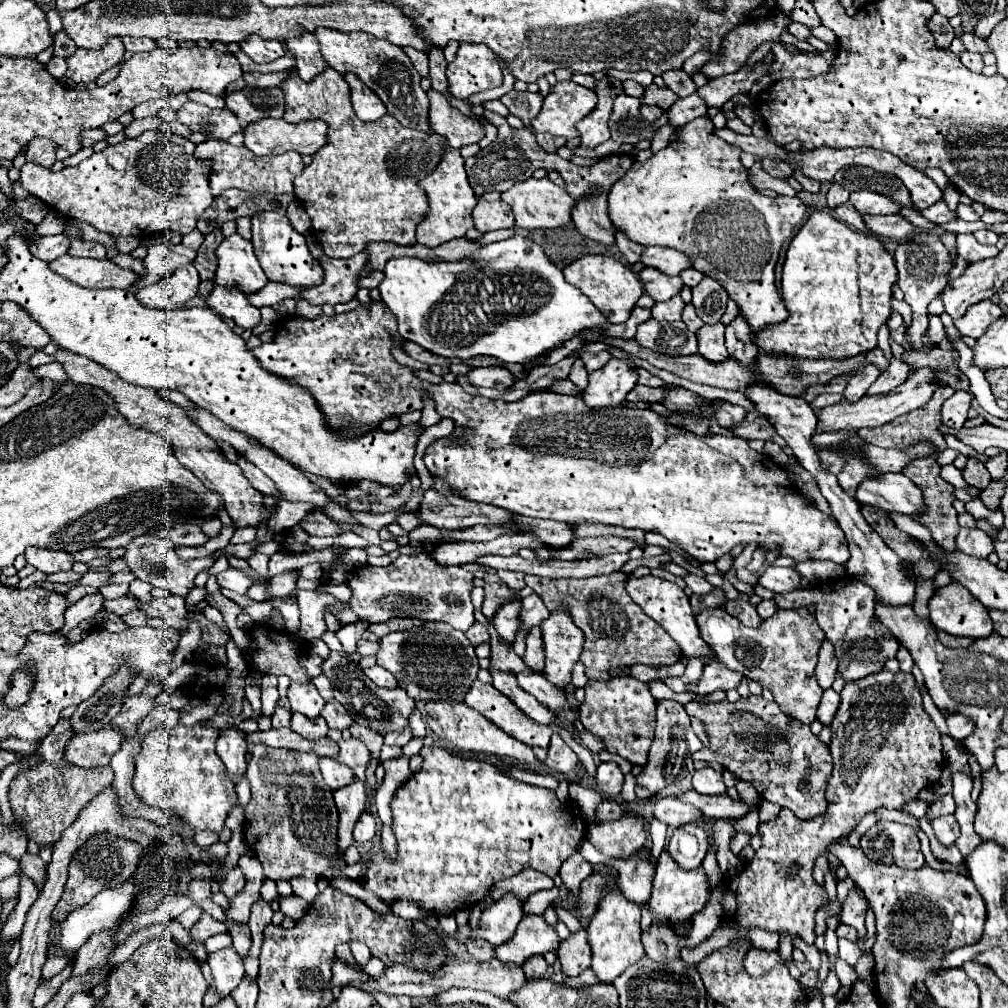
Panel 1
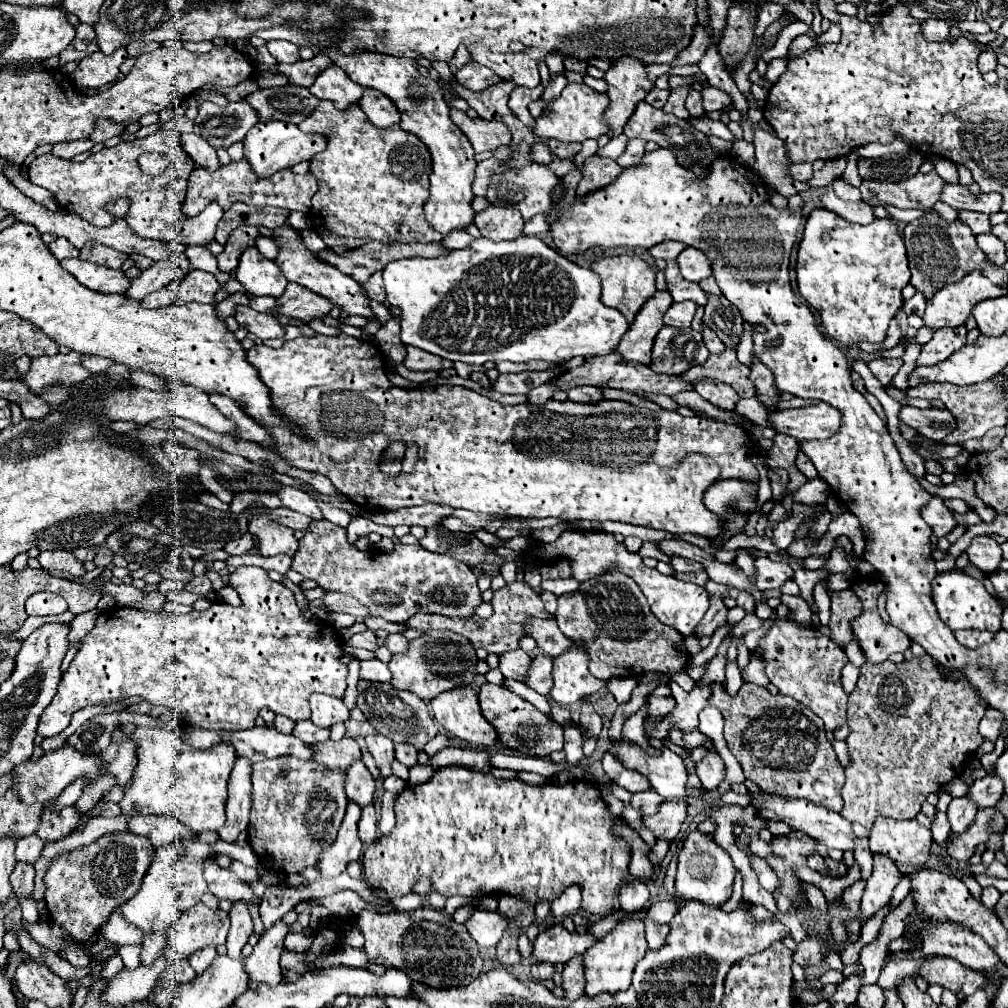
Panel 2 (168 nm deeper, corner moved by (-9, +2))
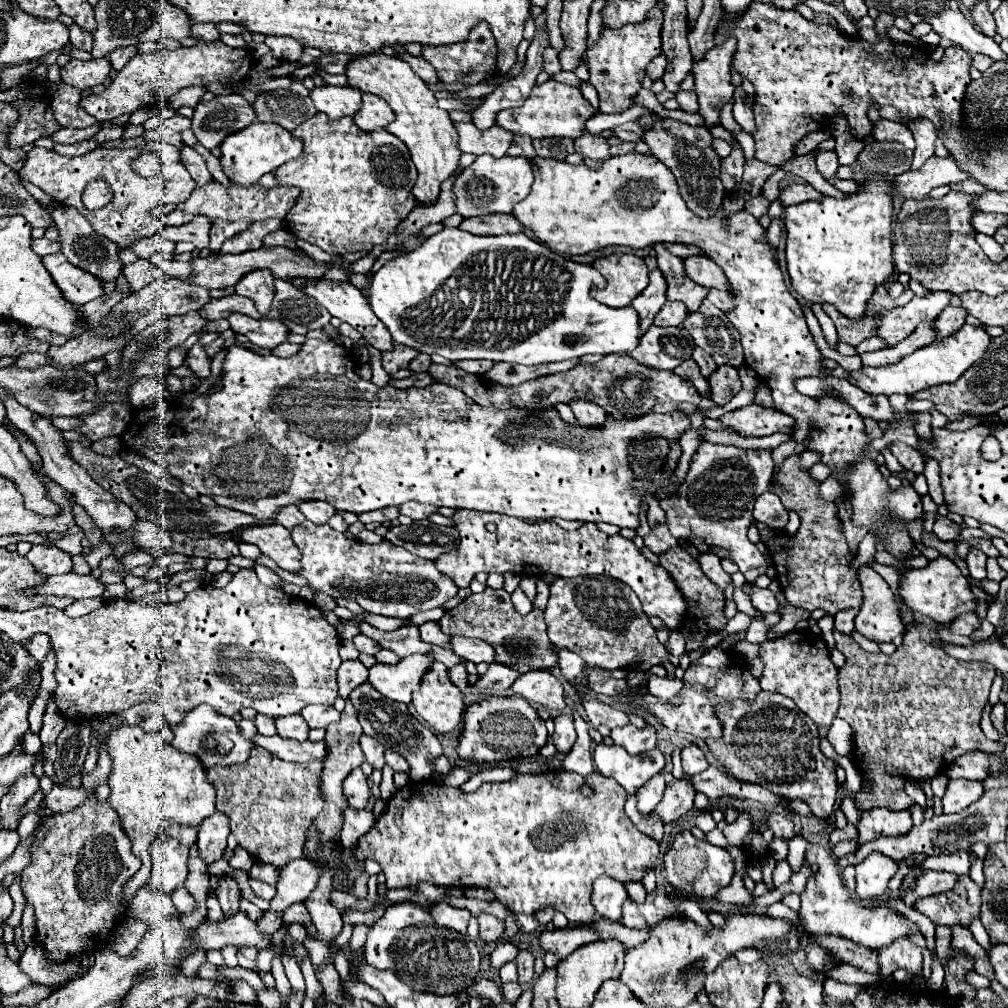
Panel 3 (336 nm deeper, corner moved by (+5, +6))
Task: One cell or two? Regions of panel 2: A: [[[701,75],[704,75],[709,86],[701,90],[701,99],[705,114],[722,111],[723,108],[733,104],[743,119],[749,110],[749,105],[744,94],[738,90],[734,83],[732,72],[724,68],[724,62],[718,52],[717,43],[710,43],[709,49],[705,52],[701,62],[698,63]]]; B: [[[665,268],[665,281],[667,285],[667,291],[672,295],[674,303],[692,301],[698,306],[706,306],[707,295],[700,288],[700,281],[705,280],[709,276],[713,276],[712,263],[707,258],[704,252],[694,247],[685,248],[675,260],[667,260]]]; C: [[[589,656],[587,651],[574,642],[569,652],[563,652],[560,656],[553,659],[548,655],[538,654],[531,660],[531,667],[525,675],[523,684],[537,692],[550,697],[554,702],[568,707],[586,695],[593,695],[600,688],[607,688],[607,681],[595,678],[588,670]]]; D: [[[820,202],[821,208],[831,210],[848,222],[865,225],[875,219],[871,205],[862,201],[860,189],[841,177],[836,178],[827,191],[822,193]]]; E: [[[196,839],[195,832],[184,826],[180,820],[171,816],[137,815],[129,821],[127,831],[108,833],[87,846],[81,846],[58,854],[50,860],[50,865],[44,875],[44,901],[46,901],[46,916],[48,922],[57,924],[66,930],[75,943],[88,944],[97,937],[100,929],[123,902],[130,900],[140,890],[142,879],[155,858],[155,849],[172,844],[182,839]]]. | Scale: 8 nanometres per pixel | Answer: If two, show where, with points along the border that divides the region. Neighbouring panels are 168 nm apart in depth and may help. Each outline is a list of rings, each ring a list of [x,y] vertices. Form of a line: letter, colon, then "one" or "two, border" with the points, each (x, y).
A: two, border (709, 85), (723, 89), (733, 103)
B: two, border (677, 259), (676, 263), (680, 273), (686, 279), (698, 283)
C: two, border (553, 659), (551, 670), (552, 683), (548, 695)
D: two, border (829, 188), (846, 200), (855, 201), (860, 199)
E: two, border (127, 831), (145, 835), (155, 848)

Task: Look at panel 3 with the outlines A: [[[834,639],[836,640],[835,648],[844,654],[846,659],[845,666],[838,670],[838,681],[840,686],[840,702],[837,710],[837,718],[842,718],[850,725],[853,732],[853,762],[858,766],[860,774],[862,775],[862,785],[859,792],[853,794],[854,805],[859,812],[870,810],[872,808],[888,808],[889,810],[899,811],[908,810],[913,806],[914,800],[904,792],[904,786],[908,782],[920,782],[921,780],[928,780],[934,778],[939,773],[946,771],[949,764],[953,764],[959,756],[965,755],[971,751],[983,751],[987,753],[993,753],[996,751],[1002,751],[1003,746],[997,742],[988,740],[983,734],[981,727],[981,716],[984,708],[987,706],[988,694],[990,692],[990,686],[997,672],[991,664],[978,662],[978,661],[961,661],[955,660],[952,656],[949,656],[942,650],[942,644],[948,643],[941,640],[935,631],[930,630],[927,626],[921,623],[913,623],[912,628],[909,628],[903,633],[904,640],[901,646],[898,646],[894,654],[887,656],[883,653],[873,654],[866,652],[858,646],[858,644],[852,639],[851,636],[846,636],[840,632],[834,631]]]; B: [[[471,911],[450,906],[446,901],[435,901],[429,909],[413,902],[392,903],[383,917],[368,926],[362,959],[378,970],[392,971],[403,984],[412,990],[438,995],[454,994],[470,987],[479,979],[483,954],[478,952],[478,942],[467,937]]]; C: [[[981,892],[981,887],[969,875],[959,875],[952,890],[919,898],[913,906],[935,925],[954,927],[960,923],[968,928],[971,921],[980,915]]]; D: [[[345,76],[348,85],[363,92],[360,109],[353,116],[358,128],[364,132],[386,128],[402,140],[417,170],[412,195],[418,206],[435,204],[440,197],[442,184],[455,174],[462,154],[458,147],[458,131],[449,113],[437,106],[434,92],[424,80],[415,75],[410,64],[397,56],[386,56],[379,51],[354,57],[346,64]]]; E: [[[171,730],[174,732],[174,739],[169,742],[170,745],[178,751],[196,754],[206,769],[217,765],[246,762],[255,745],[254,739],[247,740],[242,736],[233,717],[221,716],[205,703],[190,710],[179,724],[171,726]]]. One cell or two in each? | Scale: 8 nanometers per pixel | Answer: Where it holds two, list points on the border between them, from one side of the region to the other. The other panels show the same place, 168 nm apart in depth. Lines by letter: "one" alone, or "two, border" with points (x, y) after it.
A: one
B: two, border (429, 909), (428, 911), (432, 918), (441, 926), (454, 929), (460, 934), (466, 935)
C: one
D: two, border (363, 93), (374, 93), (387, 103), (394, 118), (386, 127)
E: one

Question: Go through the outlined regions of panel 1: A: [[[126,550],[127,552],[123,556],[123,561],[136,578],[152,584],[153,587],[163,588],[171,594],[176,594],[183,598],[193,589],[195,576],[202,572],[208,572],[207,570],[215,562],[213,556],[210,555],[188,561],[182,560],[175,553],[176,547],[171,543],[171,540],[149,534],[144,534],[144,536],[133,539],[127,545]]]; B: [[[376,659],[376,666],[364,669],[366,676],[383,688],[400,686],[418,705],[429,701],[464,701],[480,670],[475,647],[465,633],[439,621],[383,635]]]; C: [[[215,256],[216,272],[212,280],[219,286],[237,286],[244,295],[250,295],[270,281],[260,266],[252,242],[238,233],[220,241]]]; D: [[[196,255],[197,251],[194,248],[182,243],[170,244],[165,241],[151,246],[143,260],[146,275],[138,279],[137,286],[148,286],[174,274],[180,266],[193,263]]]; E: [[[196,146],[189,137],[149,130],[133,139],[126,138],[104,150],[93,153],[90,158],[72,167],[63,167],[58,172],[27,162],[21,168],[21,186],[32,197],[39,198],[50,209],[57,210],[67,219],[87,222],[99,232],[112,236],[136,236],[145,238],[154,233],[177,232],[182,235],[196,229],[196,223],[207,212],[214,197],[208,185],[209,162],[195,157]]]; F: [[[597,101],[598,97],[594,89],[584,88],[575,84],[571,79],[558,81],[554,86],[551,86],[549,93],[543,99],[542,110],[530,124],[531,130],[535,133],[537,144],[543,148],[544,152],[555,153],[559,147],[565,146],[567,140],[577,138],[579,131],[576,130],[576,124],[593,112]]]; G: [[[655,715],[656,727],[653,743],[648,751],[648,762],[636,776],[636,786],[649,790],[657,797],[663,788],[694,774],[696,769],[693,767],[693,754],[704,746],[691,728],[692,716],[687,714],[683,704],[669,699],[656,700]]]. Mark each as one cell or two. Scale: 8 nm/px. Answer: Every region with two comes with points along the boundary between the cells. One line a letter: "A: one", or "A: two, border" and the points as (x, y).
A: one
B: two, border (377, 665), (386, 669), (398, 684)
C: one
D: one
E: one
F: two, border (535, 133), (537, 131), (546, 131), (552, 135), (561, 136), (566, 140)
G: one

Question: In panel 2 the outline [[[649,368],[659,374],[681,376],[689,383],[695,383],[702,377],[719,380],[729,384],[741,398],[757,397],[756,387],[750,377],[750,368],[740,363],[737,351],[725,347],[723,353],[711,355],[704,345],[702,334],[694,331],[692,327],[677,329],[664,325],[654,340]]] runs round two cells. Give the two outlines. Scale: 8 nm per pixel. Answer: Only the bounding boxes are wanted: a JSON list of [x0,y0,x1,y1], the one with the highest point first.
[[649,326,711,376],[681,347,757,398]]

